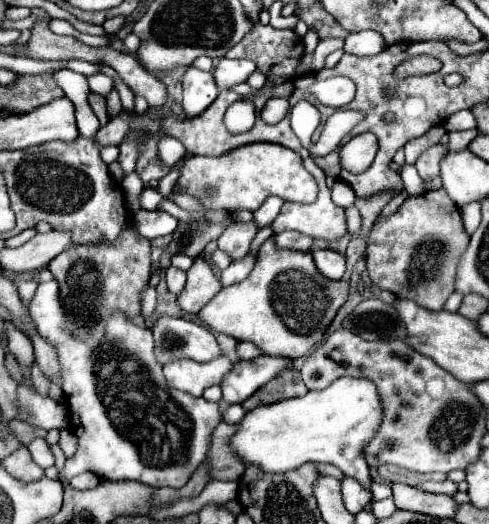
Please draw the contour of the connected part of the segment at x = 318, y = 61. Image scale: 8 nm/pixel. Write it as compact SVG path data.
M326 38L326 40L320 40L320 44L318 44L316 52L314 52L312 72L322 70L322 68L324 68L324 58L326 58L330 52L334 52L334 50L338 50L338 48L342 48L342 46L344 46L344 38Z

